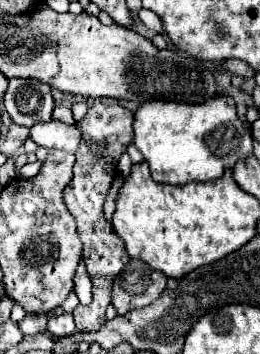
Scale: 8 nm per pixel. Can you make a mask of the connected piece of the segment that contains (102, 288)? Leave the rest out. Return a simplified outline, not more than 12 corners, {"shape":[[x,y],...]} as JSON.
{"shape":[[87,111],[65,203],[83,239],[93,303],[73,311],[99,331],[129,261],[103,217],[131,111]]}

